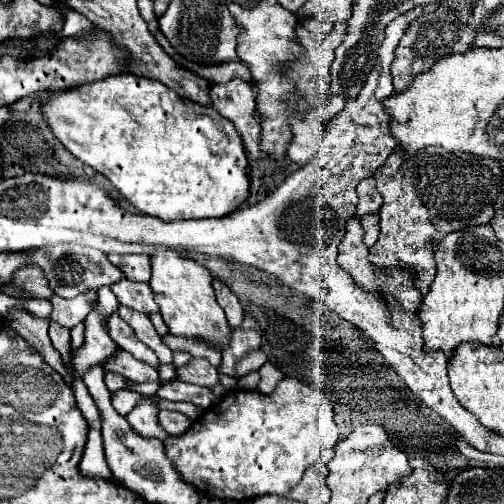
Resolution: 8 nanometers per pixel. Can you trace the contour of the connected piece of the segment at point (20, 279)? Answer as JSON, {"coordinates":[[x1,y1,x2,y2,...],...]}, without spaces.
{"coordinates":[[33,265,21,267,21,271,15,273,15,277,13,277,11,283,23,287,25,291,29,291,37,299,49,299,53,295,53,291,49,289,49,283,47,283,43,271,35,269]]}

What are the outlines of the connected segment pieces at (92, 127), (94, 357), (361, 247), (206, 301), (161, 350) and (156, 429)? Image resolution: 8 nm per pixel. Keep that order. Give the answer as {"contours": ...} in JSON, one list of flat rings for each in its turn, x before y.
{"contours":[[[131,73,109,75,71,91,51,91,41,107,53,135,83,163,107,177,141,213,169,221,223,217,249,199,249,159,233,123,213,107,179,97,169,87]],[[101,287,97,295,99,307,85,319,85,345,79,351,73,351,73,367,79,373,85,373,95,363,107,363,119,351,117,343,105,329,105,319,109,319,109,315,117,311,119,303,111,287]],[[352,217,347,221,347,233,345,233,345,239,341,241,339,245,339,257,337,257,337,263,341,263,341,267,353,275,355,283,359,287,363,287,365,291,381,291,381,293,391,293,391,295,397,295,397,299,401,301,401,306,412,313,418,311,421,301,423,301,423,295,419,293,419,289,413,287,413,279,415,275,411,275,409,271,405,269,399,269,399,267,391,267,389,271,387,269,377,269,373,267,369,261,367,261,367,247,363,243,363,227,361,227,361,221,359,217]],[[159,251,151,255,151,281,155,301,161,309,161,315,171,329,171,335,181,337,199,337,211,345,223,349,229,343,229,325,223,309,215,301,215,291,211,287,213,275,201,267,197,261,183,257,177,251]],[[119,307,117,313,119,313,121,319,125,319,125,323,129,323,133,327,133,331,137,333,137,339,143,341,145,345,149,345,157,353,161,363,171,363,173,361,171,349,163,343,161,335,155,331,155,327,153,327,153,323,149,321,147,315,141,315,141,313,137,313,129,307]],[[157,395,155,397,143,397,135,409,127,415,127,421,131,423,131,427,139,433,139,435,145,435,145,437,157,437,157,439,165,439,165,431,161,431,161,425,157,423,157,403,155,403]]]}

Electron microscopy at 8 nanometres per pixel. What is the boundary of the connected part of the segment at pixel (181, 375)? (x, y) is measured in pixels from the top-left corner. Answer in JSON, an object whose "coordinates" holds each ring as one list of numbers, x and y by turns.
{"coordinates":[[193,357,187,365,177,369,175,379,195,383,195,385,203,385,203,387,211,387,211,385,219,383,219,371,213,369,213,365,209,361]]}

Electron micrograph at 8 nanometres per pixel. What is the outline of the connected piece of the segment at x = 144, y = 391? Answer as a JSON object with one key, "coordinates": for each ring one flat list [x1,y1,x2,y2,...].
{"coordinates":[[153,381,153,383,131,383,131,389,141,393,141,395,155,395,159,391,159,387,163,385,163,381]]}

